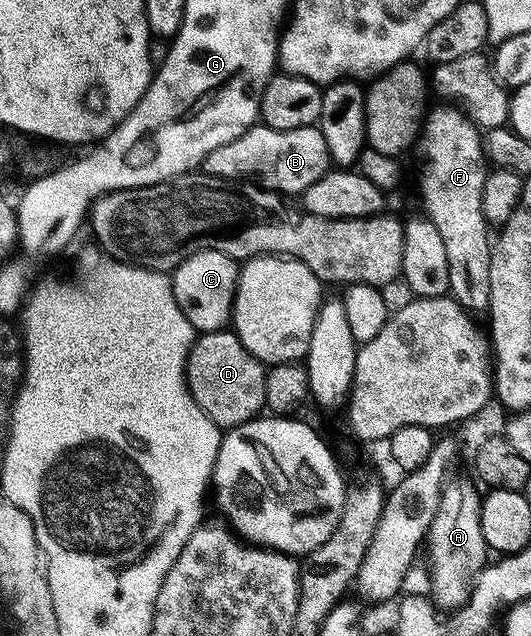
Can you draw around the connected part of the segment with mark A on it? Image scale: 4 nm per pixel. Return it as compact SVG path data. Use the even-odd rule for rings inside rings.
M450 480L444 486L437 515L428 533L427 551L431 553L431 579L435 582L429 595L435 607L447 613L458 612L470 601L475 581L489 563L487 555L491 550L481 526L482 500L482 494L479 495L469 480Z

